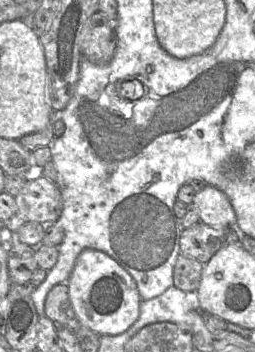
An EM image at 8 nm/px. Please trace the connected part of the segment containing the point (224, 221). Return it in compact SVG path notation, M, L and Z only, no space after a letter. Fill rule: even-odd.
M207 185L196 193L193 203L198 208L200 222L215 228L236 227L236 214L228 197L215 186Z

